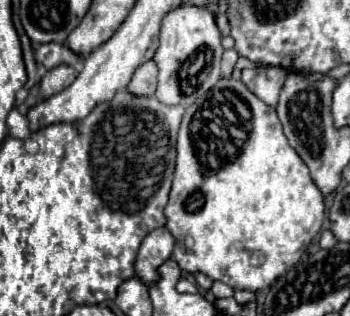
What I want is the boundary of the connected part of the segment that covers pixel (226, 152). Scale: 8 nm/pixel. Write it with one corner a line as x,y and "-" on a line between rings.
232,77
220,79
216,83
216,87
212,87
212,91
208,91
208,95
204,95
204,99
198,99
196,103
192,103
192,107
186,109
180,131
178,131
176,151
178,151
178,157
176,157
176,171
174,171
174,187
170,191
168,205
164,207
166,229
172,233
172,237
176,241
172,257
178,261
182,271
206,273
210,279
222,281
222,283
230,285
232,289
248,289
248,291
268,289
282,273
286,273
292,265
296,265
300,261
302,253
306,251
306,247
310,245
314,235
320,231
322,219
324,219
324,195
314,185
306,163
300,159
300,155
296,155
296,151
292,151
292,147
280,127
280,121
276,117
276,109
268,107
262,99
252,95
252,91
248,91
248,87
244,87
242,81
232,79

